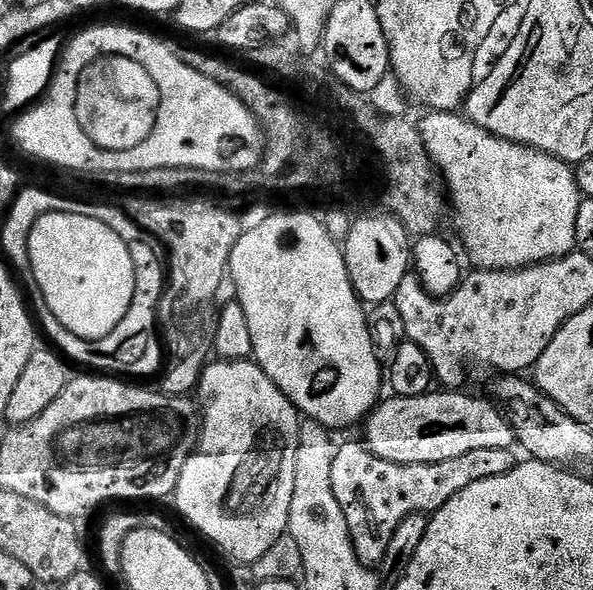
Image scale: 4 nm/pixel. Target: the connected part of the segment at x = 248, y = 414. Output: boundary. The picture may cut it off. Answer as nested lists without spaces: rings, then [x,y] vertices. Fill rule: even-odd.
[[[249,359],[214,362],[201,373],[201,438],[197,440],[196,452],[179,473],[175,492],[177,511],[219,550],[245,565],[252,565],[289,530],[291,497],[295,497],[299,429],[303,419],[297,406],[281,392],[275,381],[271,381],[271,377],[267,377],[267,373],[263,373],[257,362]]]

